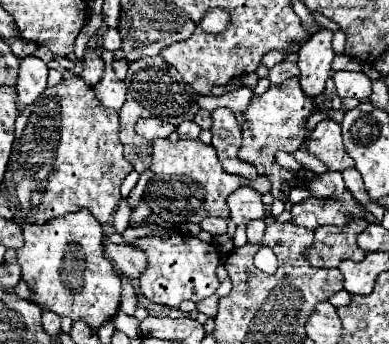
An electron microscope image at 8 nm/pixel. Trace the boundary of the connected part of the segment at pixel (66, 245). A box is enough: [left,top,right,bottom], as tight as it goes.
[17,208,121,328]

